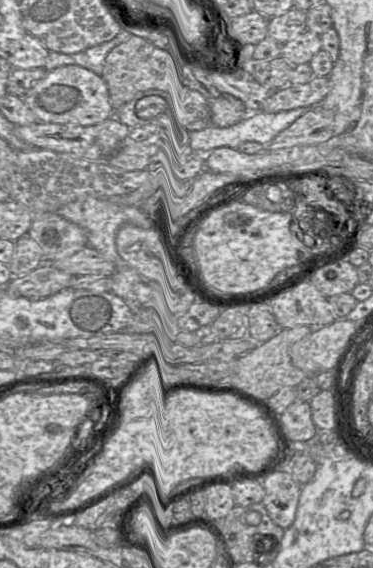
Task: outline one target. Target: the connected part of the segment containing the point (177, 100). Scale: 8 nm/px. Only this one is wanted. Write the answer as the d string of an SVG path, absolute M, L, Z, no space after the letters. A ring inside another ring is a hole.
M132 35L127 41L114 47L106 56L101 76L106 81L114 112L131 101L138 93L160 90L170 102L177 121L189 132L201 130L210 124L208 100L200 92L186 87L180 77L181 56L156 47L148 40Z

